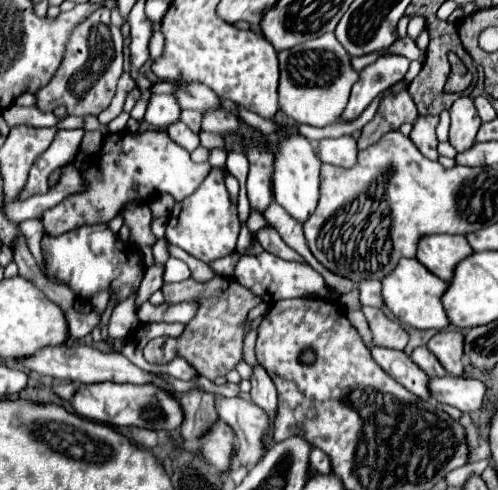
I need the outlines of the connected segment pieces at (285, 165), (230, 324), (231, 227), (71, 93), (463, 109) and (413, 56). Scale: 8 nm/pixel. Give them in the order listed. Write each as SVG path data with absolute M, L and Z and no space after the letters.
M284 134L274 162L274 200L298 222L304 222L318 204L318 174L320 160L314 154L312 142L300 134Z
M214 276L208 282L196 282L194 278L188 278L186 282L178 284L166 284L162 288L166 304L180 304L180 302L200 302L200 308L196 316L186 324L186 330L178 340L174 338L154 338L144 348L144 358L154 364L168 364L176 356L182 356L186 362L190 362L200 376L206 376L208 380L214 380L218 376L226 376L234 366L242 360L242 340L244 340L244 322L250 312L250 308L258 306L262 300L260 296L254 296L248 288L242 284L236 284L234 278L228 276Z
M212 168L206 180L190 194L186 200L178 202L178 216L176 220L168 220L166 226L166 238L192 254L198 260L212 262L216 258L222 258L236 248L240 232L240 222L238 222L238 212L236 204L230 198L230 192L224 184L224 172L220 168Z
M108 6L94 10L88 16L88 20L82 20L82 24L78 24L78 28L70 32L66 56L62 58L58 72L54 72L50 84L46 84L34 94L36 108L40 108L42 112L52 112L56 106L64 106L68 114L74 116L86 116L86 114L98 116L102 110L110 106L116 92L116 82L124 72L122 48L124 40L120 36L120 30L114 28L110 22Z
M468 96L458 98L450 108L450 118L450 144L458 152L464 152L474 144L476 132L482 124L482 120L478 120L474 100Z
M402 38L402 40L398 40L396 44L392 44L392 50L394 52L398 52L398 54L402 54L402 56L406 56L408 60L420 60L420 62L424 62L424 54L416 48L416 42L412 40L412 38Z

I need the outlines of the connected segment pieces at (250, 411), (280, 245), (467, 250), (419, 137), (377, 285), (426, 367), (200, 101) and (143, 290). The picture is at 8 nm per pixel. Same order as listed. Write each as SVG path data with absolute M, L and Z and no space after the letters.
M216 396L216 410L220 418L234 428L236 454L242 466L252 466L264 456L266 432L270 432L270 418L262 408L248 398Z
M274 228L260 230L260 232L256 234L256 238L260 240L260 244L264 246L264 250L266 250L266 252L276 254L276 256L280 256L282 260L290 260L290 262L300 262L300 264L306 264L306 260L302 260L302 258L298 256L298 252L290 250L290 248L284 244L284 240L278 236L278 232L276 232Z
M436 234L426 236L418 244L418 260L436 276L450 282L454 278L454 268L458 262L468 258L474 250L464 236Z
M418 116L418 120L414 122L414 128L410 132L410 140L430 160L438 160L436 126L438 126L438 116Z
M378 280L360 282L360 300L364 306L384 308L384 304L382 304L382 282L378 282Z
M426 346L416 348L410 358L412 358L430 378L434 378L434 376L444 376L444 374L446 374L446 370L444 370L442 364L438 362L438 358L436 358Z
M174 82L176 90L174 96L178 96L178 104L182 108L190 108L190 110L198 110L204 112L206 108L216 108L220 104L218 96L206 88L204 84L182 84L182 82Z
M150 266L146 268L146 274L144 274L144 280L136 292L136 308L140 308L156 290L162 288L162 272L164 272L164 266Z

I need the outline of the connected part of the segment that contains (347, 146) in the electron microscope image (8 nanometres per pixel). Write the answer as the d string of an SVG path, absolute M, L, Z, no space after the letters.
M350 134L340 138L320 140L316 152L320 154L322 162L342 166L342 168L352 168L358 162L358 146Z

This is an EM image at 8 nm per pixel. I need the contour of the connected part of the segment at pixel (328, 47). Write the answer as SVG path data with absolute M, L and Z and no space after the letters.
M324 34L306 44L298 44L290 50L278 52L280 84L278 104L280 110L296 124L328 126L338 120L348 104L350 88L358 80L358 72L350 66L350 54L342 48L334 34Z

